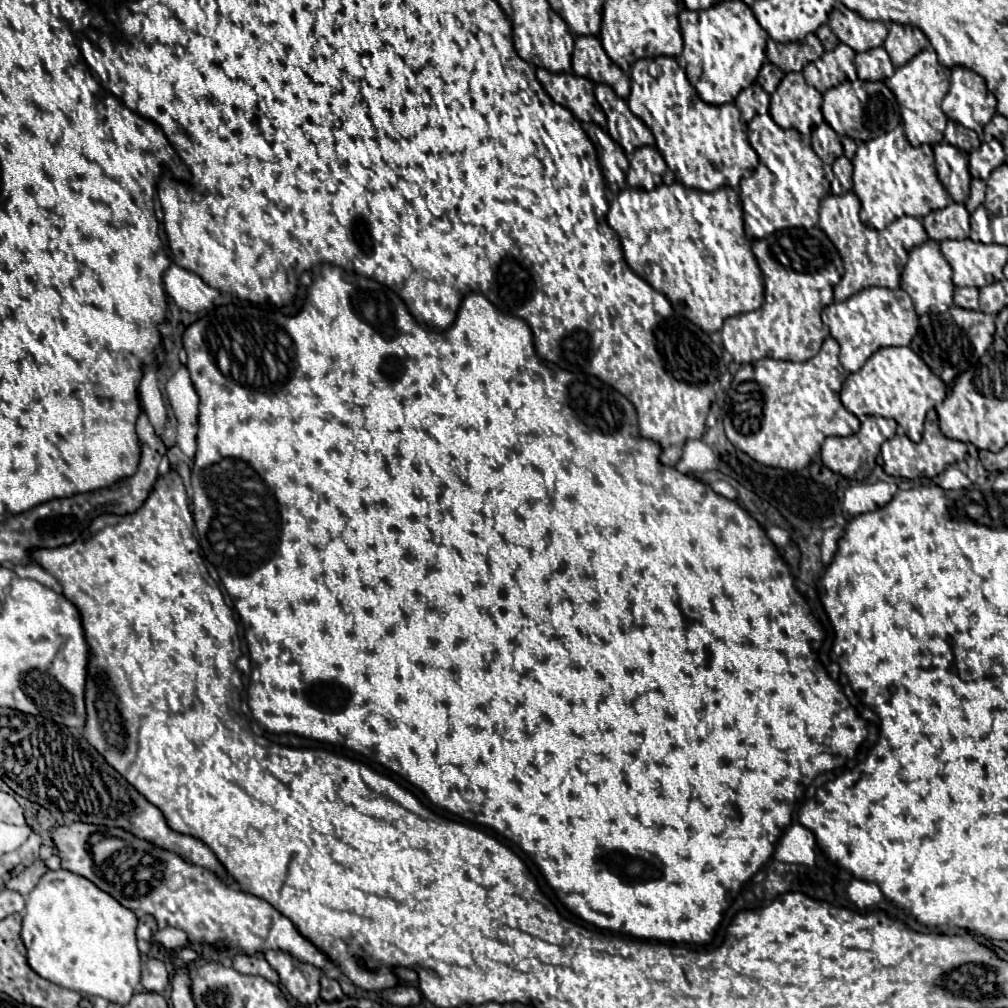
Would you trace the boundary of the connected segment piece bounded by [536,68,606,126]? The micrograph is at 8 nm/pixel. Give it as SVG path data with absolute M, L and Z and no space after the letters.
M538 68L536 78L552 100L568 108L580 122L594 122L598 126L606 122L600 104L596 104L592 80L570 72L548 72L546 68Z

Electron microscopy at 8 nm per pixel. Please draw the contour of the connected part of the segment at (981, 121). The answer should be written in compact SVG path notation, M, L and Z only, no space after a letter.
M958 66L952 70L950 90L942 100L942 110L954 122L982 134L982 128L996 114L996 96L988 92L982 76Z

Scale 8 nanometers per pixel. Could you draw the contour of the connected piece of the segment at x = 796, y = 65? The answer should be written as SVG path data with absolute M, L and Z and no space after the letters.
M808 34L802 42L776 42L768 40L766 56L782 72L800 72L808 62L818 60L824 54L824 48L816 34Z

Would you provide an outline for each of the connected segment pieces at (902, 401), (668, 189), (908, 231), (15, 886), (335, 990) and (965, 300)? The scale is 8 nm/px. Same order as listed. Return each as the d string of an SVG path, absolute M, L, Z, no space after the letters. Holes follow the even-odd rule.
M892 346L890 348L880 348L878 352L874 352L866 360L866 364L858 372L848 374L848 378L846 378L846 382L842 384L842 390L840 390L840 400L842 400L846 410L850 410L856 416L870 414L870 416L892 418L904 428L906 436L912 442L918 442L922 438L922 424L924 424L926 412L942 403L945 398L946 384L910 348L892 348Z
M674 182L670 186L656 186L652 192L624 188L610 204L608 226L620 236L624 258L640 278L644 278L654 290L662 292L678 314L700 326L704 332L716 332L726 318L758 310L764 302L762 272L744 234L742 216L740 196L730 186L702 192Z
M853 191L841 195L830 194L820 202L820 230L826 232L826 236L832 240L832 244L838 248L844 272L841 281L834 287L834 302L842 302L850 298L852 294L860 292L862 286L884 286L884 288L898 288L900 286L900 272L906 264L906 254L928 240L928 234L918 218L902 216L888 224L884 230L868 228L860 222L859 212L861 204ZM870 246L872 246L872 258L870 258Z
M36 860L32 866L28 866L22 874L18 874L13 877L12 880L8 880L6 884L4 884L4 888L8 888L8 890L14 890L14 892L20 892L22 896L26 896L34 886L36 886L36 882L38 882L38 878L46 872L48 868L44 866L44 862L42 860Z
M322 976L320 978L320 996L326 1002L330 1002L330 1000L340 1000L344 996L344 992L342 992L342 988L340 988L340 984L336 980L330 980L330 978Z
M956 288L954 290L954 304L960 308L978 310L978 288Z

